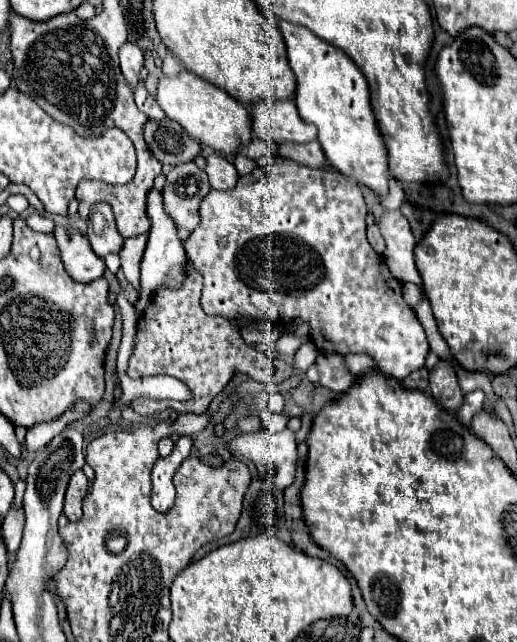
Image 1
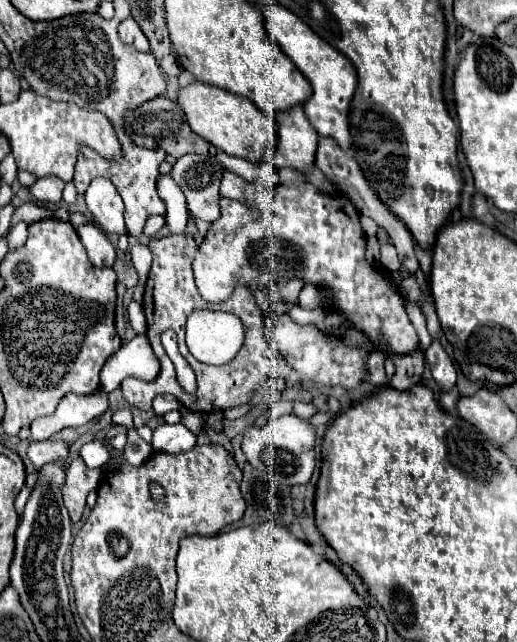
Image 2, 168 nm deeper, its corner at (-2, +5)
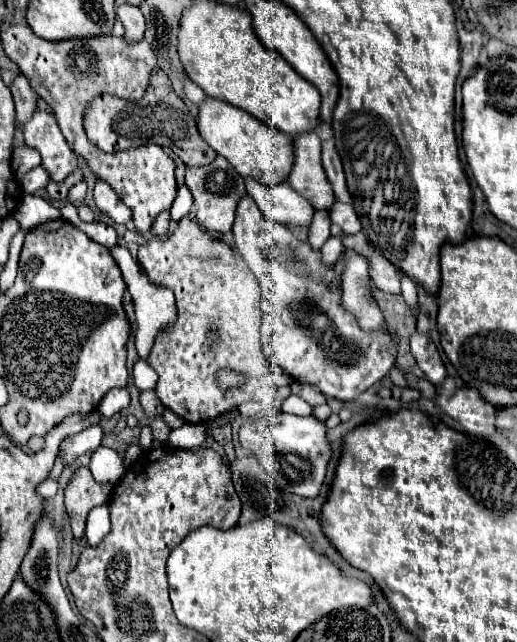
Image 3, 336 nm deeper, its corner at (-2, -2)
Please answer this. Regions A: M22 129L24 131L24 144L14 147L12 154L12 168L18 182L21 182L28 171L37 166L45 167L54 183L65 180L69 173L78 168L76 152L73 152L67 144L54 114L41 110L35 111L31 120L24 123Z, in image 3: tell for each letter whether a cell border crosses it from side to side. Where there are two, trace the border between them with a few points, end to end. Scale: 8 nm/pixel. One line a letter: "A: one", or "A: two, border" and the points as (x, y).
A: two, border (24, 144), (28, 144), (38, 152), (41, 165)

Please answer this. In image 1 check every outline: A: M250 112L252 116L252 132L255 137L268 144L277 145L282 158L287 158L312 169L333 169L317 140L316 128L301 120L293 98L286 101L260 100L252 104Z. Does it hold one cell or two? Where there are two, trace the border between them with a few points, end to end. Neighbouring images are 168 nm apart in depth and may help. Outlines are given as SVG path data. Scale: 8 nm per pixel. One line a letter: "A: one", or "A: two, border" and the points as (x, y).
A: two, border (316, 140), (304, 143), (286, 141), (278, 146)

